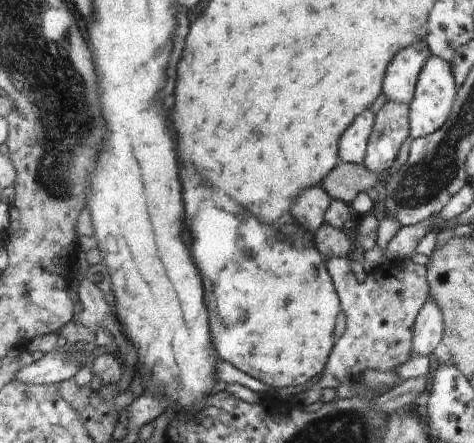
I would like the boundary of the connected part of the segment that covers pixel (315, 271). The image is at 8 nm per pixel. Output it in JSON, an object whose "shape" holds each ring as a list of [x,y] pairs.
{"shape":[[[185,172],[183,178],[187,178],[187,224],[193,232],[191,250],[195,250],[195,262],[203,266],[203,278],[209,274],[207,312],[214,350],[219,358],[233,364],[237,370],[273,388],[305,386],[326,368],[325,362],[334,348],[329,336],[333,334],[335,316],[342,307],[330,272],[327,272],[326,261],[313,244],[313,236],[289,212],[273,222],[273,226],[265,226],[225,192],[213,192]]]}

